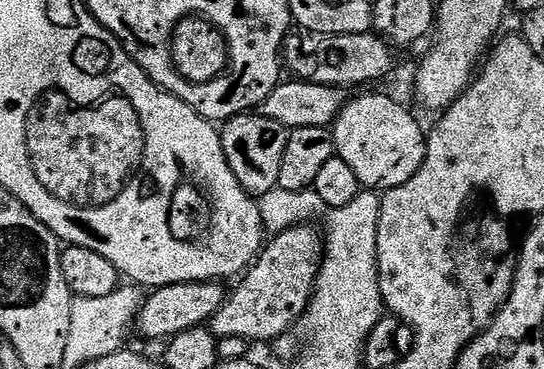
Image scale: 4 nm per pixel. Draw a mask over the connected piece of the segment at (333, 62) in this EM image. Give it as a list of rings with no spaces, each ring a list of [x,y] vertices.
[[[291,32],[282,43],[281,59],[297,81],[347,88],[380,81],[394,66],[393,52],[391,43],[374,32],[356,36],[307,36],[302,32]]]

